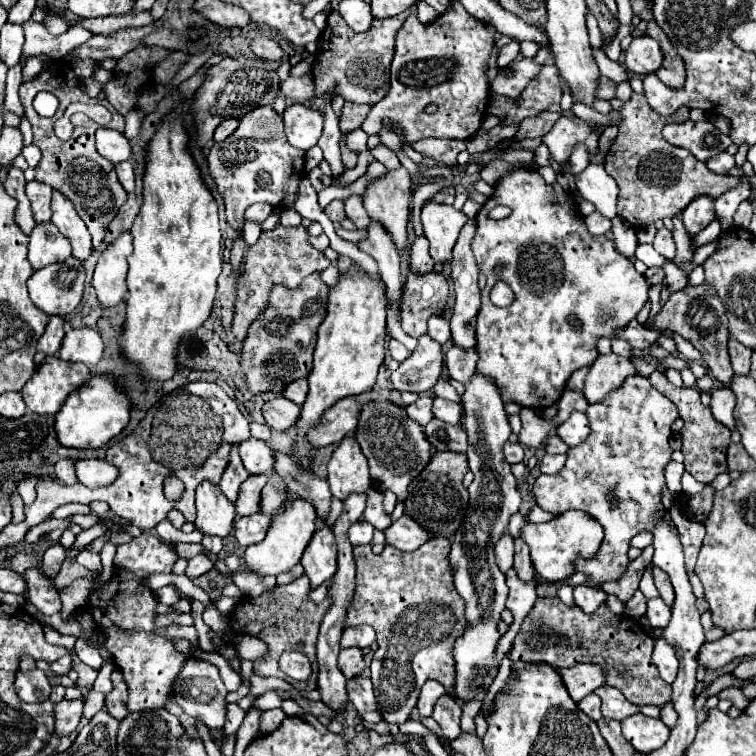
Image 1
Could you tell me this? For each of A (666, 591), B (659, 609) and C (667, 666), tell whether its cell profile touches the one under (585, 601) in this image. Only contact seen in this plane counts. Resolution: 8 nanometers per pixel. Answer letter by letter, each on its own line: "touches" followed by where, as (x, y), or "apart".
A: apart
B: apart
C: apart

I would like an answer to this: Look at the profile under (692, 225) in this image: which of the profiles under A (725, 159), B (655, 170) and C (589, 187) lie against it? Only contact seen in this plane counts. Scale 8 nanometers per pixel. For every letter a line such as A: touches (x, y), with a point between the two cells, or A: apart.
A: apart
B: touches (697, 196)
C: apart

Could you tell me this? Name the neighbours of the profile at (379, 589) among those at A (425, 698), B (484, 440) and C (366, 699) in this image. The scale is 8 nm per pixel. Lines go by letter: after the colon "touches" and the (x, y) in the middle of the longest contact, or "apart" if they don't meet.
A: touches (425, 682)
B: touches (463, 613)
C: touches (375, 698)

